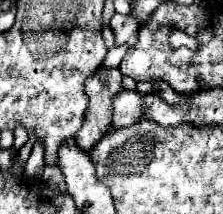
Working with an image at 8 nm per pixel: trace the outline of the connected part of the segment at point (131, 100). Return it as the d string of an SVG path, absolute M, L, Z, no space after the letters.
M126 89L120 91L116 95L116 101L112 101L112 125L116 127L134 125L144 111L142 99L144 95L136 91L126 91Z

